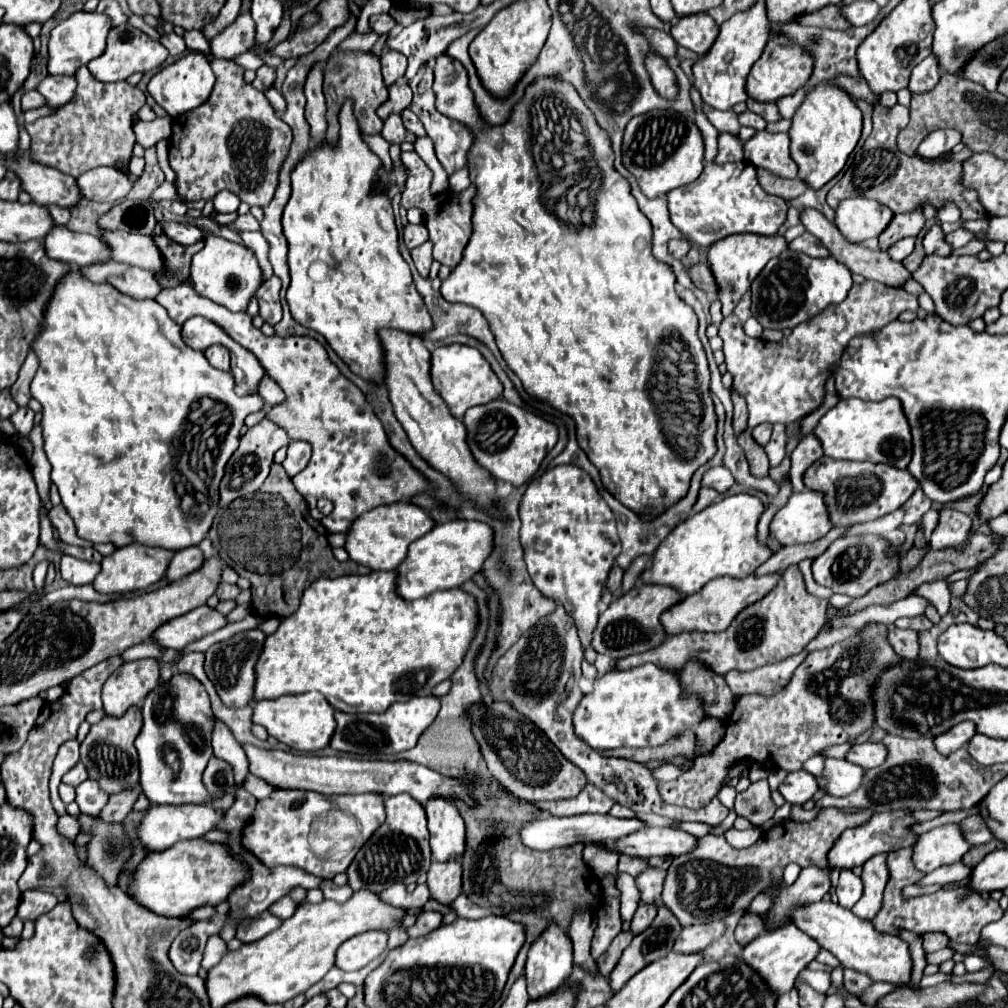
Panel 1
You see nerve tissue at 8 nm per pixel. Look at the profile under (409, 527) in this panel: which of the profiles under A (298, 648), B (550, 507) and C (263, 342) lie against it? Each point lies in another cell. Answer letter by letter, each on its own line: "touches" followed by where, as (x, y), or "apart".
A: touches (383, 570)
B: apart
C: touches (372, 509)

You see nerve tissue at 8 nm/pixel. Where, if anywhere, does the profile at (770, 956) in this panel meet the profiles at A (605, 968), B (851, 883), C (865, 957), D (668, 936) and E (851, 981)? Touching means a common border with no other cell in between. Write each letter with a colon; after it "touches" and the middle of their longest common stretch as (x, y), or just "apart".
A: apart
B: apart
C: touches (807, 934)
D: apart
E: apart

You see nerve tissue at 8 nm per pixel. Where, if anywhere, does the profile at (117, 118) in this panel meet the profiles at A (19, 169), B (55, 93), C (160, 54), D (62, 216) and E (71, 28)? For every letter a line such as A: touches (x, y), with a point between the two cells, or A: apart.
A: touches (50, 165)
B: touches (72, 95)
C: touches (102, 81)
D: apart
E: touches (78, 69)

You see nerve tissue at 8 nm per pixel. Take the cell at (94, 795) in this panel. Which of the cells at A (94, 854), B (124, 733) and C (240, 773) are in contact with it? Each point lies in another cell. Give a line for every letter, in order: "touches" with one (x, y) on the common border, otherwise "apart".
A: touches (89, 815)
B: touches (99, 786)
C: apart

